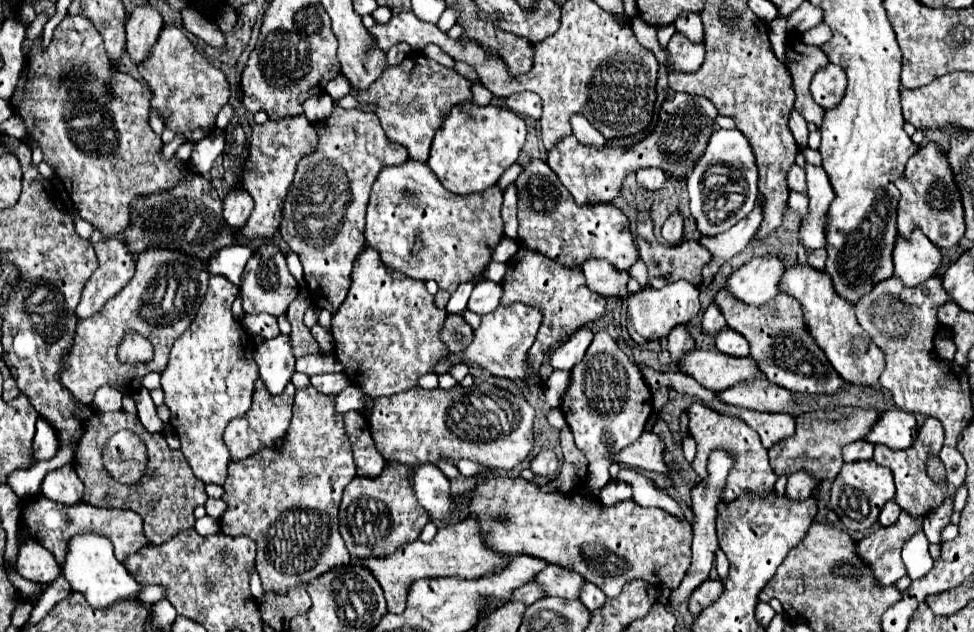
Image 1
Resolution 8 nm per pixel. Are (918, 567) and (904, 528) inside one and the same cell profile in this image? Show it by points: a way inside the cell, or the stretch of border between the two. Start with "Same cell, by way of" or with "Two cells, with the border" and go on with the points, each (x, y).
Two cells, with the border (907, 575), (907, 570), (901, 557), (903, 545), (915, 533), (918, 533), (919, 529), (923, 529)

